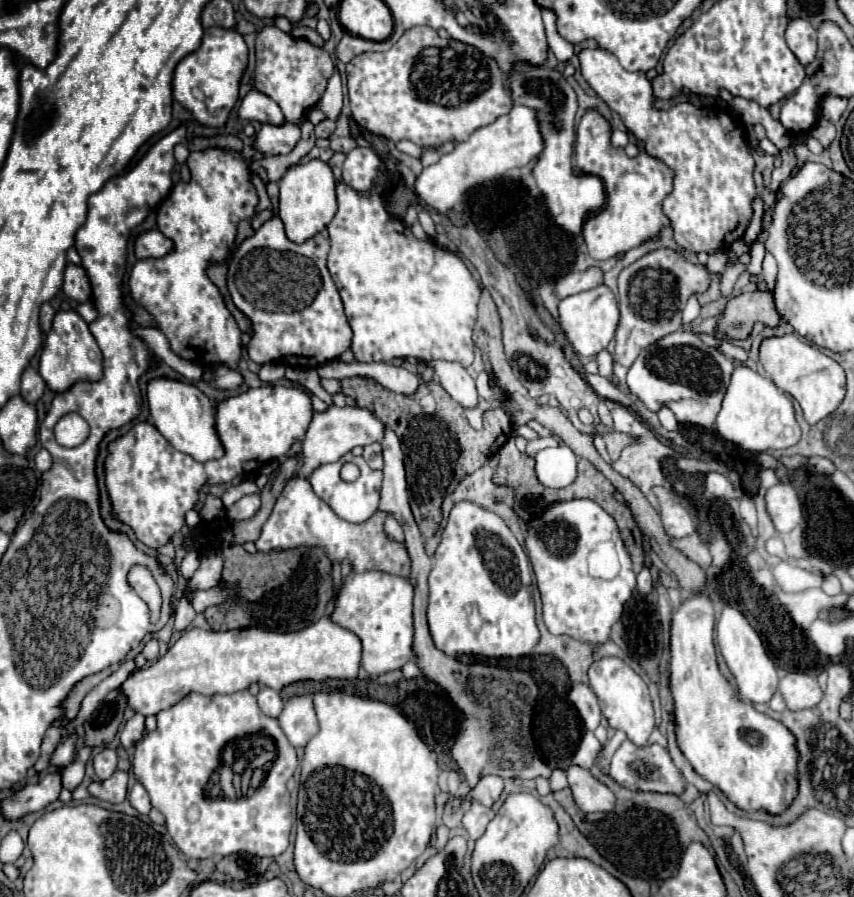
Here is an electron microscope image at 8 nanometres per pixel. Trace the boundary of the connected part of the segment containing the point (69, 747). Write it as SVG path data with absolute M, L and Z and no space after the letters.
M70 736L66 742L62 742L52 756L52 764L56 764L56 766L68 766L70 762L74 762L74 736Z

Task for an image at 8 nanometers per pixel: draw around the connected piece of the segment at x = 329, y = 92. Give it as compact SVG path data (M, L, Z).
M334 70L334 74L328 80L326 92L318 102L318 108L326 114L326 118L336 120L340 116L342 110L342 80L340 80L340 72Z

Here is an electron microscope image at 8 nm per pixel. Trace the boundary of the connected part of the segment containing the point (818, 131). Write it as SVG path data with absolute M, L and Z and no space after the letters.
M818 118L818 122L812 128L812 136L816 140L820 140L824 144L824 148L830 146L830 142L834 140L834 134L836 134L834 132L834 124L830 120L826 120L826 118Z

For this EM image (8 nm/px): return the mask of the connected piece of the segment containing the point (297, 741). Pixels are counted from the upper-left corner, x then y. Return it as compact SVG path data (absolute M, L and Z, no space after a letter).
M294 696L286 702L278 722L294 748L304 748L306 742L318 732L318 722L312 706L312 696Z

